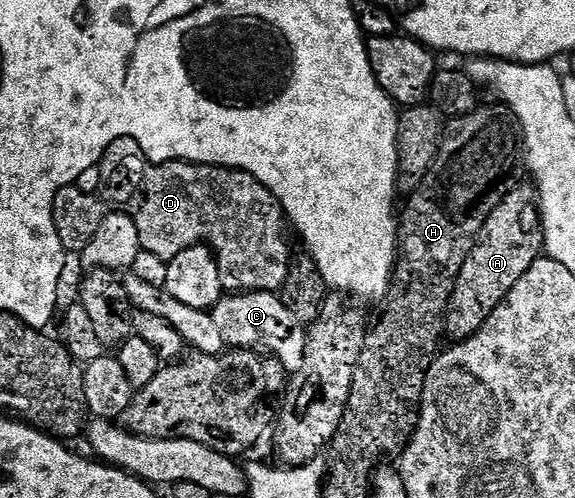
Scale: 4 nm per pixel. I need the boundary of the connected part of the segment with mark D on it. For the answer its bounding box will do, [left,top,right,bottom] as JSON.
[102,138,292,293]

